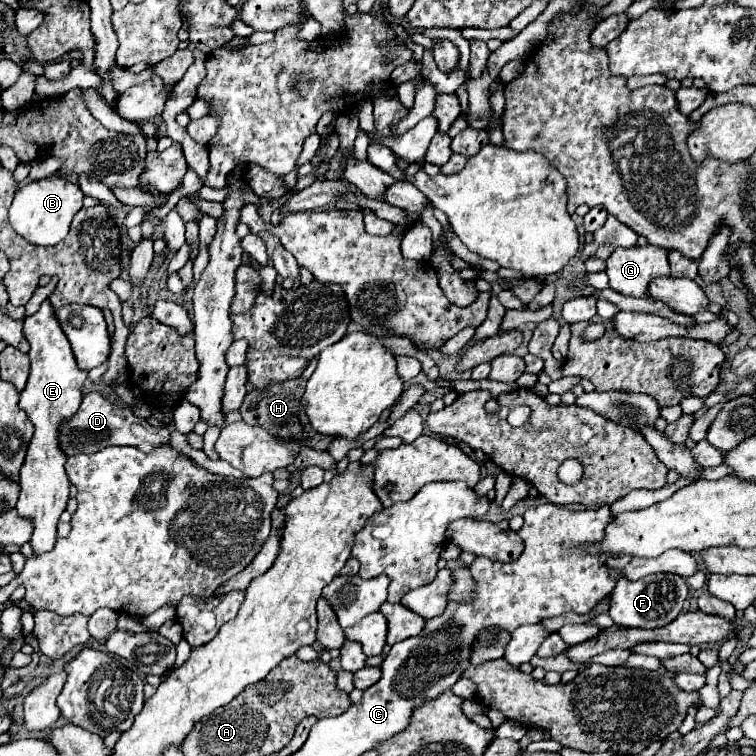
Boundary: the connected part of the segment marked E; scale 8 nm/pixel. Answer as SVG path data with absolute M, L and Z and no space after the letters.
M45 300L35 314L25 318L23 334L31 344L29 350L31 372L27 386L21 392L19 406L27 412L27 418L35 424L35 434L27 448L25 464L21 466L21 474L19 474L21 494L15 508L21 518L27 518L33 524L33 536L29 544L33 548L33 554L41 556L53 550L57 540L59 516L69 500L69 478L63 468L65 454L59 450L59 422L67 420L79 408L79 402L83 398L81 388L83 382L87 380L87 372L81 372L77 368L73 350L57 322L55 308L49 300Z

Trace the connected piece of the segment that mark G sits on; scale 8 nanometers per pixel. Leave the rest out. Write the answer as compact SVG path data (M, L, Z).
M657 246L619 248L607 258L609 288L623 296L647 296L649 282L657 276L669 276L667 250Z

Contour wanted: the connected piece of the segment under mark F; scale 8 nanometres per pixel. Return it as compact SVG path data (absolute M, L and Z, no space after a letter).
M651 574L639 580L627 580L621 578L613 590L613 598L611 598L611 610L609 616L613 618L615 624L625 626L625 628L661 628L665 624L669 624L671 620L675 620L675 616L679 616L679 612L683 610L685 598L687 598L687 582L685 578L677 576L677 574Z

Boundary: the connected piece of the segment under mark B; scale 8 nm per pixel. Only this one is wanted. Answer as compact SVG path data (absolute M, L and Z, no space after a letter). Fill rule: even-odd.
M59 176L35 180L17 190L13 204L9 208L9 222L17 230L17 234L21 234L25 240L41 246L53 246L67 236L71 220L81 208L81 200L83 192L77 182Z

